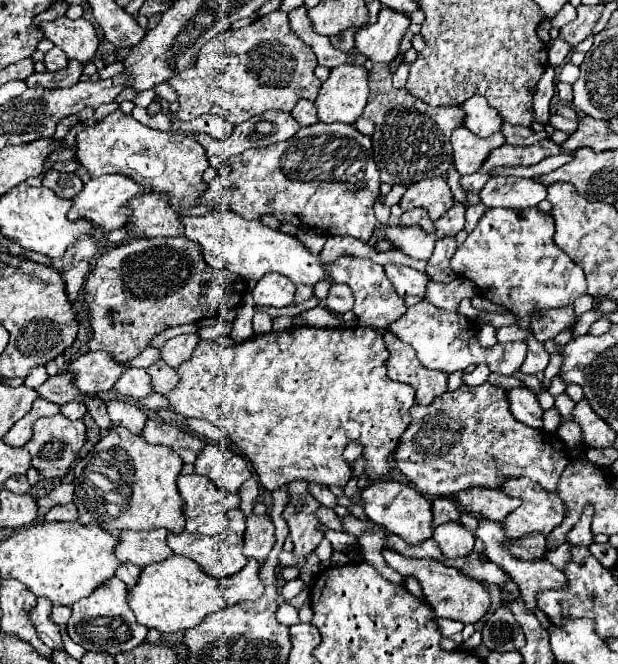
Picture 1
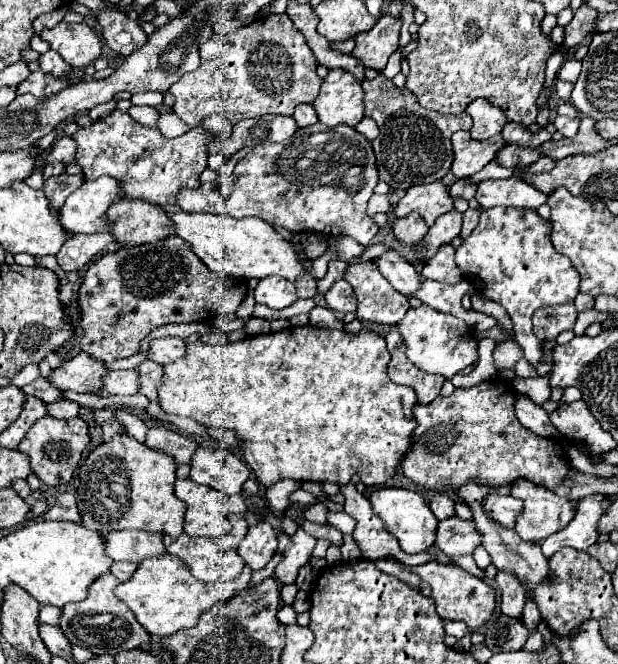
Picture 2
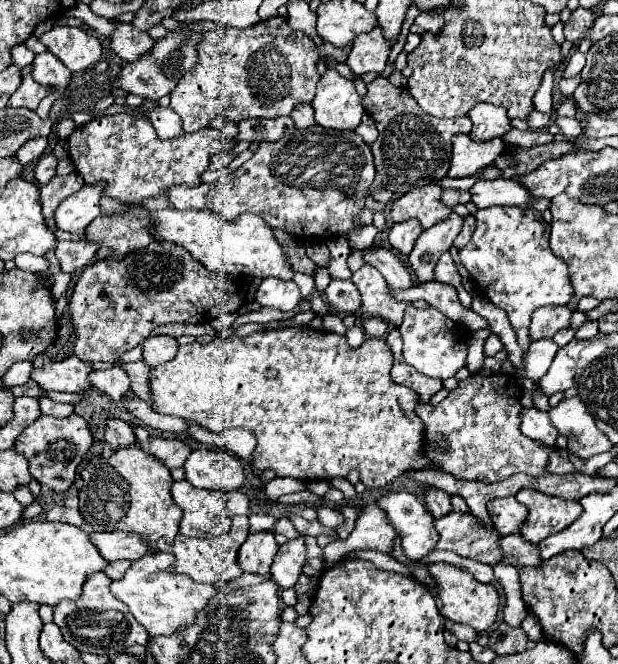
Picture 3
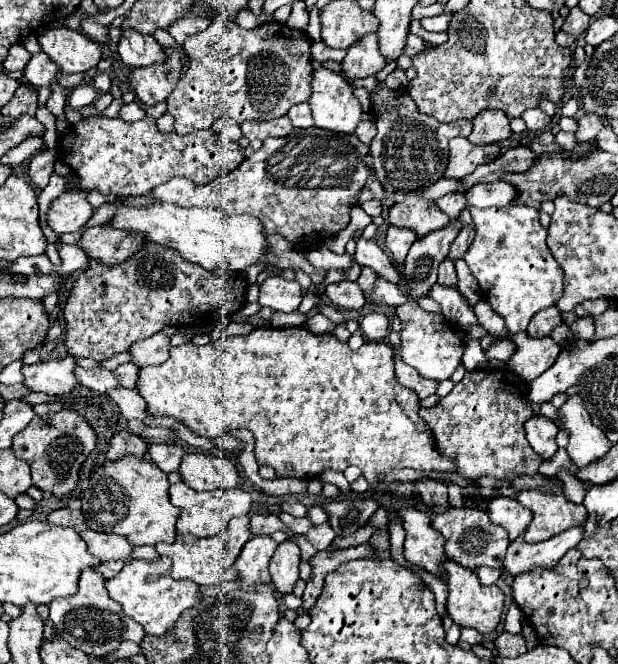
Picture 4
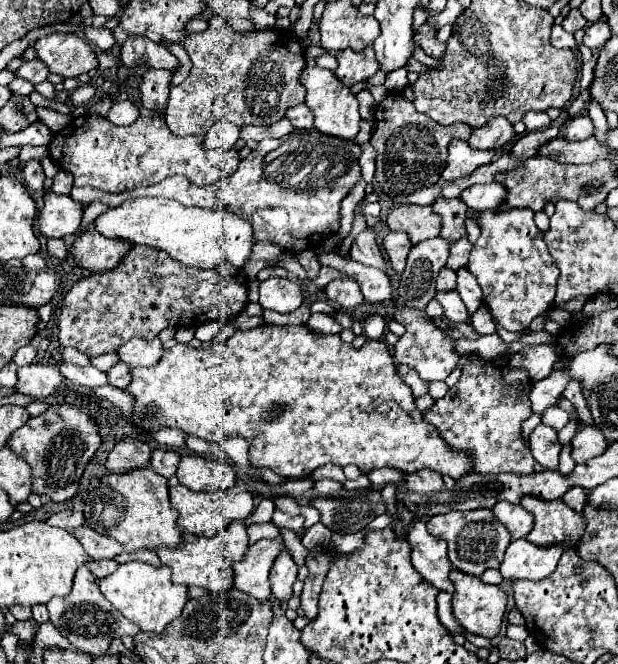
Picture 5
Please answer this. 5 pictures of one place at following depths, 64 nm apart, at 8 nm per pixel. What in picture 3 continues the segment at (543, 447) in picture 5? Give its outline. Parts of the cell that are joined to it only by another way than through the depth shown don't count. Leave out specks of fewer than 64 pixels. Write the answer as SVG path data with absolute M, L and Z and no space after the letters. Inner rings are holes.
M522 408L520 420L522 420L520 430L522 430L528 438L554 446L554 442L556 442L556 438L558 438L558 432L556 432L556 428L552 428L550 418L548 418L546 412L542 412L542 410L538 410L538 408Z

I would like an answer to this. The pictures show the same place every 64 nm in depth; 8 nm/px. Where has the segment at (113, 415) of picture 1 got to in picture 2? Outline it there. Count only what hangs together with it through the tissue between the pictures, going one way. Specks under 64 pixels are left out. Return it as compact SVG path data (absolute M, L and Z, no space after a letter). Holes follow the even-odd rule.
M116 408L116 410L114 410L114 416L116 416L116 420L124 426L124 430L126 430L130 436L134 436L138 442L144 442L148 426L146 426L146 422L144 422L140 416L128 412L126 408Z

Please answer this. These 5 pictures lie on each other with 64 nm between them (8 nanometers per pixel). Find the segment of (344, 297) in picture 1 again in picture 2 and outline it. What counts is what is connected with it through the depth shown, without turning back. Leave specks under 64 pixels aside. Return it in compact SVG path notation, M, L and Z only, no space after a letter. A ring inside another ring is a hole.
M346 280L334 282L332 288L324 294L324 300L326 300L328 308L338 314L346 314L346 312L356 310L356 298L354 298L352 286L348 286Z

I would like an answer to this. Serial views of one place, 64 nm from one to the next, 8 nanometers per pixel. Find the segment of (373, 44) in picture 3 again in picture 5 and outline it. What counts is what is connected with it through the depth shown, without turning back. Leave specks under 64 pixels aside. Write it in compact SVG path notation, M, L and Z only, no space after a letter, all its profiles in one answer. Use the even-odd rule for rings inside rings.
M366 46L362 52L354 52L354 50L338 52L336 60L338 60L338 68L334 74L346 86L354 86L362 80L368 80L380 70L380 62L376 60L372 46Z

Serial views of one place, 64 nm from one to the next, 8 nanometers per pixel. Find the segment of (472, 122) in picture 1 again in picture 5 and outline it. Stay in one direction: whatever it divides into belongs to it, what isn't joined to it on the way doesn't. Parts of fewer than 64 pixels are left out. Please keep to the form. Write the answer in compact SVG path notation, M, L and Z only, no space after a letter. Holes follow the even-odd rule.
M494 116L490 118L484 126L472 130L472 136L468 138L468 144L478 150L488 150L488 148L500 148L504 146L510 138L514 136L512 124L504 120L504 116Z

